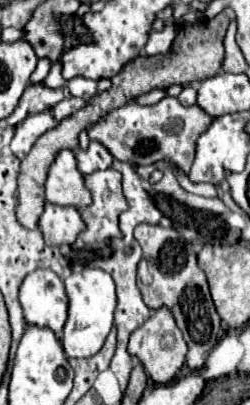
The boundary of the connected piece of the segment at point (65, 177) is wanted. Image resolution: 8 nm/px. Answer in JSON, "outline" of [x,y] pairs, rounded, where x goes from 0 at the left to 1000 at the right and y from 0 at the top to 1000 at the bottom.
{"outline":[[[284,370],[228,375],[196,415],[180,489],[228,509],[332,514],[356,504],[364,479],[332,449],[332,430],[308,420],[308,395]]]}

